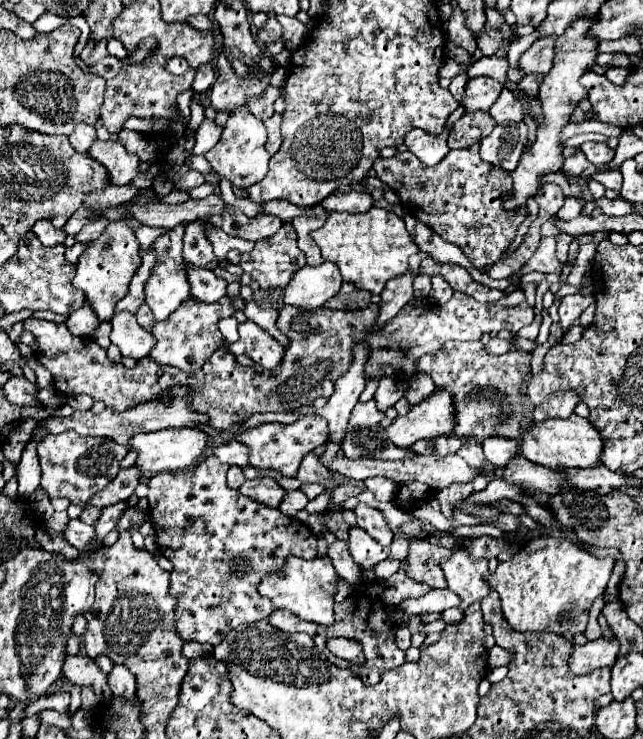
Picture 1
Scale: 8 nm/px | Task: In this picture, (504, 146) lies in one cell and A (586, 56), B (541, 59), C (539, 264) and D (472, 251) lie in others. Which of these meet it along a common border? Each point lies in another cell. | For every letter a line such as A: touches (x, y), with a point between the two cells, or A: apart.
A: touches (518, 161)
B: apart
C: apart
D: touches (490, 164)

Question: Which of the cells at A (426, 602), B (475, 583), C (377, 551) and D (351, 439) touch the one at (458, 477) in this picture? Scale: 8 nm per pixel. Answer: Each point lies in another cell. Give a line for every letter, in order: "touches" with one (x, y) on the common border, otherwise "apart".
A: apart
B: apart
C: apart
D: touches (378, 459)

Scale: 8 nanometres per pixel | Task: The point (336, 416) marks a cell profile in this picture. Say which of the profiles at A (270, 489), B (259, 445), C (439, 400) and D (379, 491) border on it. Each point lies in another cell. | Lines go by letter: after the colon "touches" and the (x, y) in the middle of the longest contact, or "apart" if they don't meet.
A: apart
B: touches (324, 418)
C: apart
D: apart

